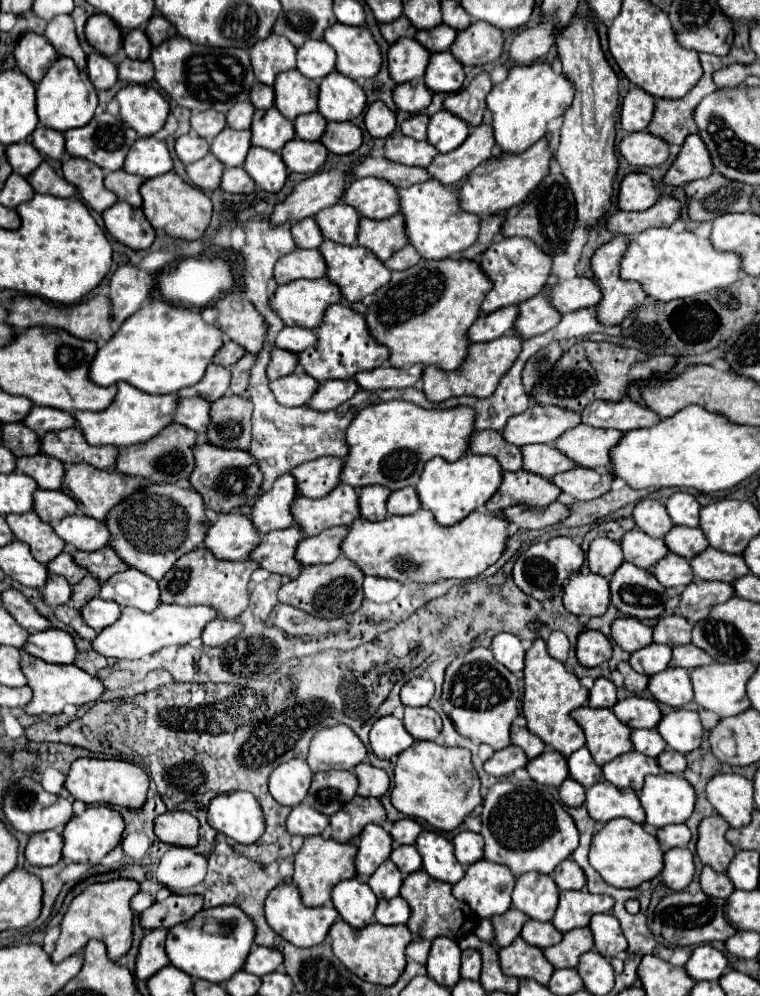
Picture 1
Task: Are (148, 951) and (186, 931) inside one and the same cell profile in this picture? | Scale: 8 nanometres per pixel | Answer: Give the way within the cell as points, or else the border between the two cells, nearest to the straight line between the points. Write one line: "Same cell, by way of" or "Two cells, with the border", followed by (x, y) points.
Two cells, with the border (168, 929), (166, 940), (164, 941), (164, 947), (167, 958), (169, 959), (170, 963)

